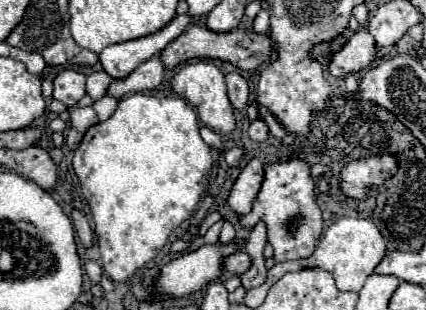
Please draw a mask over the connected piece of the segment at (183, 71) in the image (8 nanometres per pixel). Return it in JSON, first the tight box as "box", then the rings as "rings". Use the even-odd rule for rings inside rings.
{"box":[171,61,237,133],"rings":[[[197,61],[197,63],[187,63],[187,65],[183,65],[183,67],[175,73],[171,85],[173,85],[173,91],[175,91],[175,93],[179,93],[183,99],[187,99],[187,101],[197,109],[199,119],[201,119],[207,127],[215,129],[217,133],[231,133],[231,131],[235,131],[237,125],[235,125],[233,105],[231,105],[231,101],[229,101],[229,97],[227,97],[225,77],[223,77],[223,73],[221,73],[213,63],[209,63],[209,61]]]}

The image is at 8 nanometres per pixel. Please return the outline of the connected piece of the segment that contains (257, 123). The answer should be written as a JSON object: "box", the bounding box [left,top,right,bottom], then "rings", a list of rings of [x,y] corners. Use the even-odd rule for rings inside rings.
{"box":[249,117,269,141],"rings":[[[257,117],[257,119],[251,123],[251,127],[249,127],[249,137],[251,137],[253,141],[265,141],[265,139],[269,137],[269,127],[267,127],[267,123],[265,123],[263,117]]]}

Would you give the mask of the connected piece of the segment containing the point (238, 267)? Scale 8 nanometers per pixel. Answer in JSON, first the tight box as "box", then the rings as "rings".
{"box":[223,251,251,275],"rings":[[[245,251],[233,253],[233,255],[225,257],[225,261],[223,261],[223,269],[233,275],[243,275],[249,267],[251,267],[251,257]]]}

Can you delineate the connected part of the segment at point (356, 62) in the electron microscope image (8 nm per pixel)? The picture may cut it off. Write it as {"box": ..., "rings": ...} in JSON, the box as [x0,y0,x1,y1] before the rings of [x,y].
{"box":[329,29,379,77],"rings":[[[361,29],[351,35],[349,43],[333,55],[329,73],[333,77],[347,77],[349,73],[359,73],[367,69],[379,55],[373,35],[367,29]]]}

